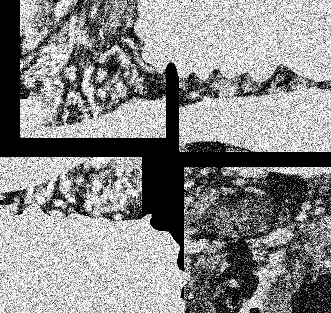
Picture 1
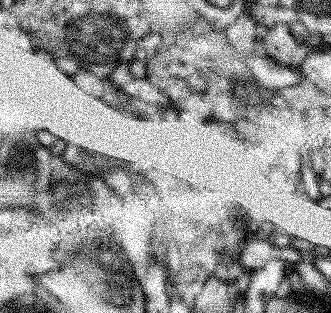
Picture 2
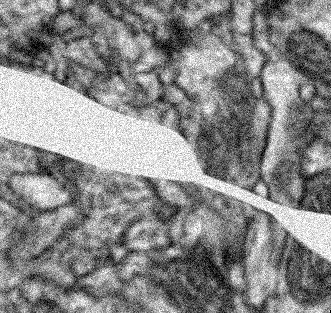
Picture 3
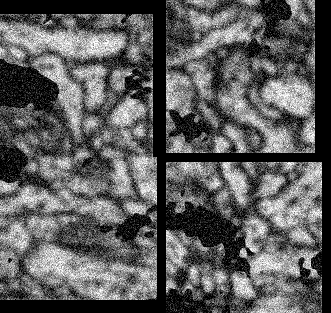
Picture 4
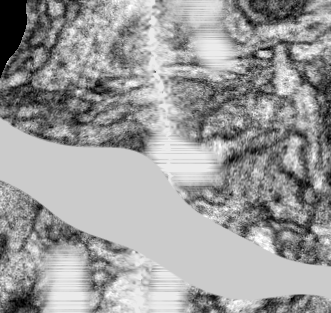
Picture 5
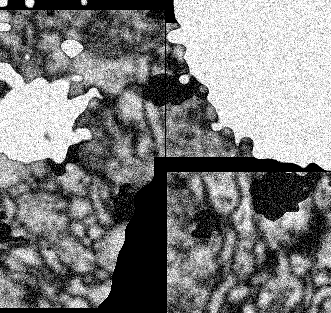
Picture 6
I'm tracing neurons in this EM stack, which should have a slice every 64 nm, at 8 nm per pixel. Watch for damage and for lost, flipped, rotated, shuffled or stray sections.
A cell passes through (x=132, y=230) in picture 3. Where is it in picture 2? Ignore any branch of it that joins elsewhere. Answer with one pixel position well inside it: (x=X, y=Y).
(x=147, y=48)

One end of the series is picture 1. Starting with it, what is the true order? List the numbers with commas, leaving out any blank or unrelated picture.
1, 4, 5, 6, 3, 2

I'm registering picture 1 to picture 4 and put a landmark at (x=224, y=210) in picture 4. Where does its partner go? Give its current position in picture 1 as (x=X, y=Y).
(x=244, y=192)

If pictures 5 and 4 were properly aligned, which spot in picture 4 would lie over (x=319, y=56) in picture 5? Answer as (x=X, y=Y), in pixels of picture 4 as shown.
(x=97, y=83)

